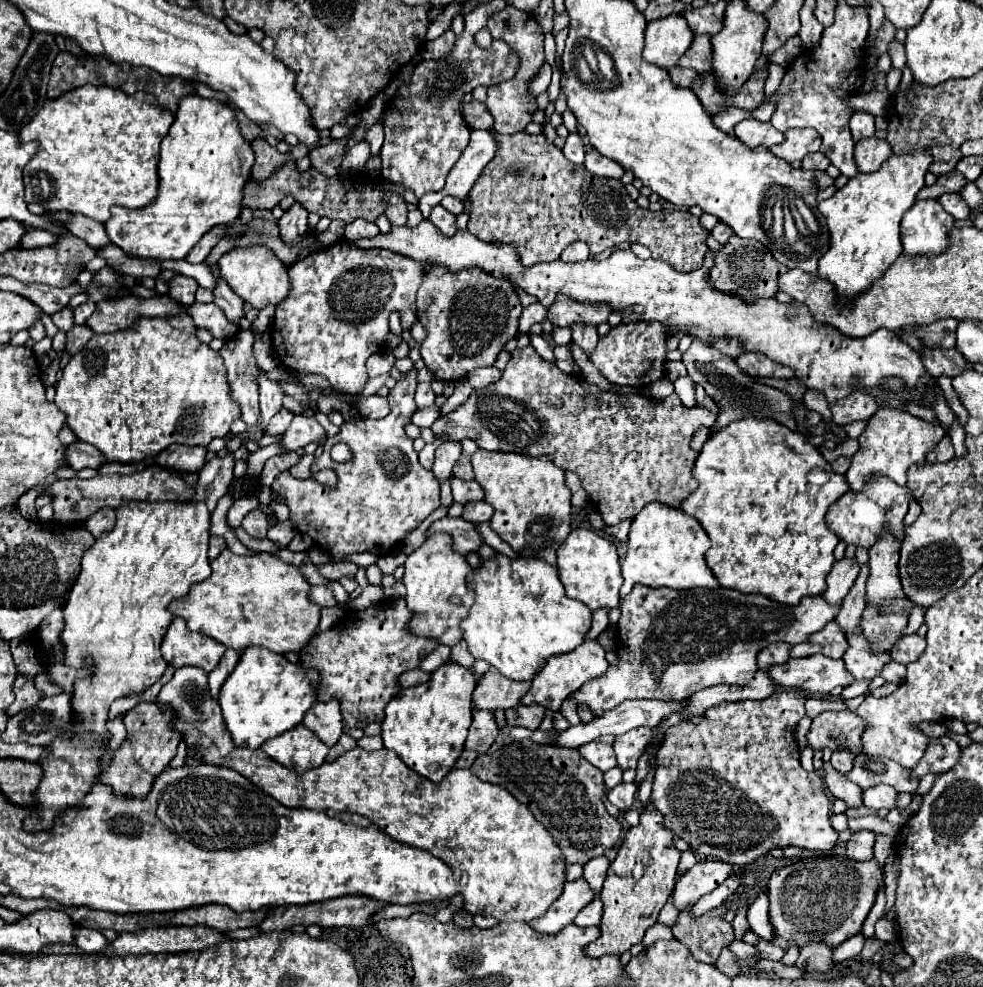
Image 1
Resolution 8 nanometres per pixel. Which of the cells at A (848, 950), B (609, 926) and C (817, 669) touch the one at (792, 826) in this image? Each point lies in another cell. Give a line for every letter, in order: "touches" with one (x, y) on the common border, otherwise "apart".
A: apart
B: touches (664, 818)
C: touches (794, 688)

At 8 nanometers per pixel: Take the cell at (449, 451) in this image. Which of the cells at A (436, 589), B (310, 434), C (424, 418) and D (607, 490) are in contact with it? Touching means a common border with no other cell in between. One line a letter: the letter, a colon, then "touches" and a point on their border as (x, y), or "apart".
A: apart
B: apart
C: apart
D: touches (453, 440)

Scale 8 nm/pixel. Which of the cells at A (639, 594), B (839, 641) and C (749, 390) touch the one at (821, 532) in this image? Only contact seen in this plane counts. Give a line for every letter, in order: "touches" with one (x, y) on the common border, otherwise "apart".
A: touches (770, 598)
B: apart
C: touches (744, 418)

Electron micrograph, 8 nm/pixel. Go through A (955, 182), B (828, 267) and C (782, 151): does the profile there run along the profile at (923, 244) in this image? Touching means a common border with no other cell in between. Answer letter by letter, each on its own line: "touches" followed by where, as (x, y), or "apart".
A: touches (927, 198)
B: touches (899, 225)
C: apart

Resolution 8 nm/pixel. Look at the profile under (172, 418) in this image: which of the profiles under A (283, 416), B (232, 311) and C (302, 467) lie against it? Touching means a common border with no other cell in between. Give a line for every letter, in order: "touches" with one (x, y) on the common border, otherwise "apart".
A: apart
B: apart
C: apart

